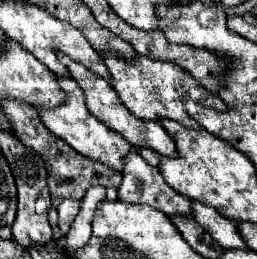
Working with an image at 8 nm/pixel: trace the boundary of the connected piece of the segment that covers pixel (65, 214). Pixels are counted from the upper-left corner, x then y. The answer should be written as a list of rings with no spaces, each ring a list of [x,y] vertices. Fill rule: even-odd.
[[[63,200],[59,204],[59,230],[63,234],[67,234],[67,228],[71,226],[73,216],[77,216],[79,208],[81,208],[81,202],[79,200]]]

